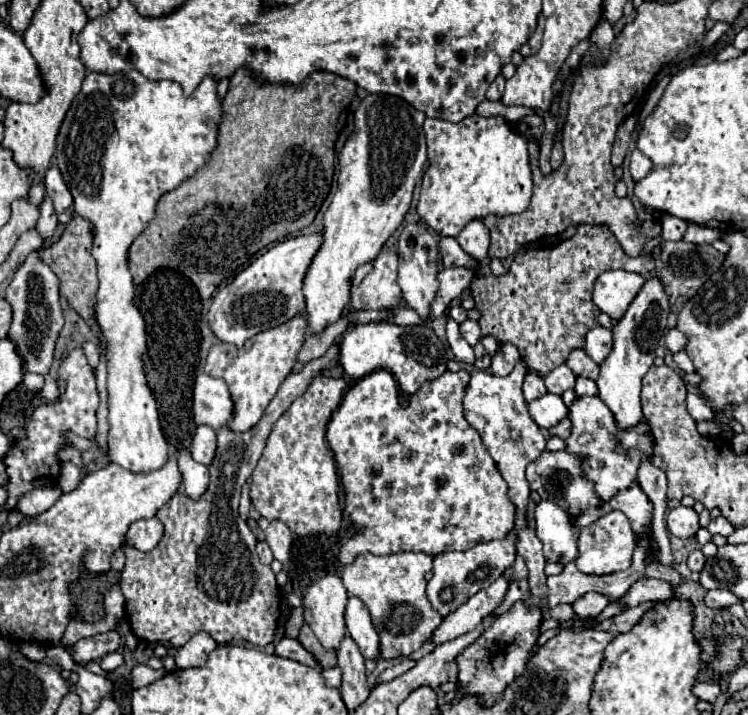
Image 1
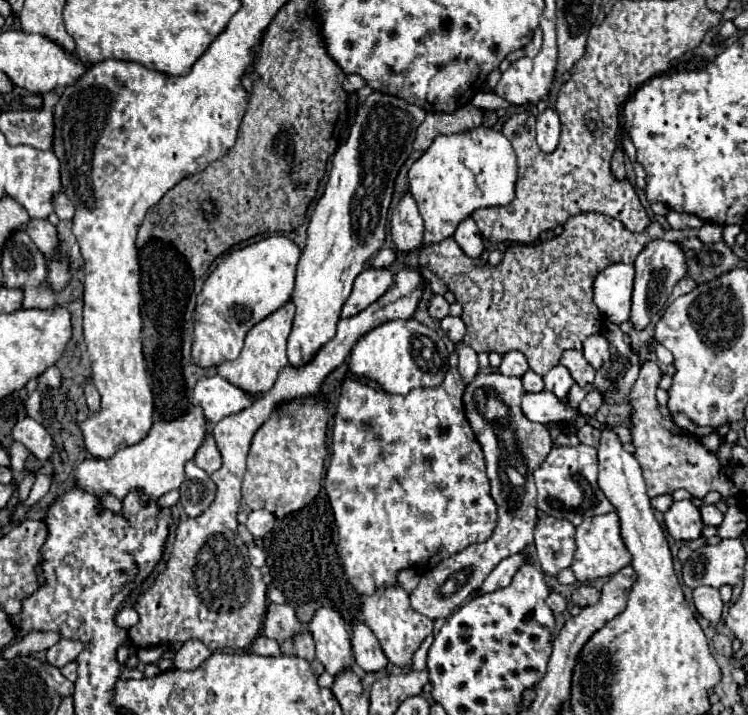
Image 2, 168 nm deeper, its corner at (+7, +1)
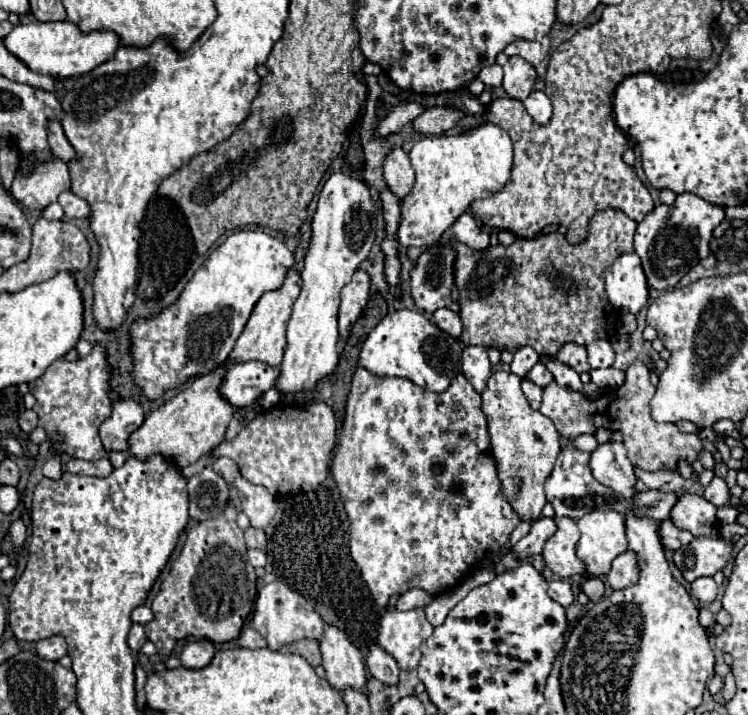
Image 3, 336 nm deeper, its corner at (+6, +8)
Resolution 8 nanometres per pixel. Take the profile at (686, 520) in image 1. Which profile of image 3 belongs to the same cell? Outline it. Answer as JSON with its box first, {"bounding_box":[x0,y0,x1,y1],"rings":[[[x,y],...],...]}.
{"bounding_box":[671,494,719,536],"rings":[[[685,494],[671,510],[671,520],[677,528],[691,532],[693,536],[719,536],[717,506],[703,496]]]}

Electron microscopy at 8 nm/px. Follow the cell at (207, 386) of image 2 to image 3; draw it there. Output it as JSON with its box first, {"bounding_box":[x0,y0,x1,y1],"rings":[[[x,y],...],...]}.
{"bounding_box":[221,362,277,406],"rings":[[[243,362],[229,366],[221,384],[221,394],[233,406],[255,404],[269,388],[275,386],[277,370],[265,362]]]}

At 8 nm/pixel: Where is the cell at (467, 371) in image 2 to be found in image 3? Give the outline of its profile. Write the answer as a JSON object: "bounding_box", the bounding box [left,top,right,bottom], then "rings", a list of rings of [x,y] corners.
{"bounding_box":[463,346,491,394],"rings":[[[467,346],[463,352],[463,374],[473,384],[473,388],[481,394],[491,378],[491,362],[487,350],[483,346]]]}

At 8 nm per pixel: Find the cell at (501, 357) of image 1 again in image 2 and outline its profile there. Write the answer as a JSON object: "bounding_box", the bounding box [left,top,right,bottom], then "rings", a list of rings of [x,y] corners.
{"bounding_box":[498,351,528,377],"rings":[[[508,351],[506,355],[502,355],[502,363],[500,363],[498,371],[502,375],[522,377],[528,371],[528,361],[526,361],[526,357],[520,351]]]}

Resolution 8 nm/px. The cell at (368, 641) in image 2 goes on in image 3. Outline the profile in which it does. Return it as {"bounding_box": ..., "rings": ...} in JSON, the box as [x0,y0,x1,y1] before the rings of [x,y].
{"bounding_box":[367,644,399,686],"rings":[[[377,644],[373,648],[369,648],[367,668],[379,682],[383,682],[387,686],[393,686],[393,684],[399,682],[399,666],[397,666],[397,662],[385,650],[381,650]]]}

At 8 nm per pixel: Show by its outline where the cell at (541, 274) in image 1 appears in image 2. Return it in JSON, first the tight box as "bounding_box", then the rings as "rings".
{"bounding_box":[420,213,722,375],"rings":[[[580,213],[574,215],[566,221],[564,233],[544,241],[544,243],[534,243],[534,245],[510,245],[502,263],[492,267],[482,263],[480,259],[470,259],[464,255],[464,251],[458,247],[458,243],[448,237],[440,243],[426,245],[420,249],[420,265],[436,273],[448,289],[456,295],[456,301],[462,305],[462,321],[466,323],[466,335],[464,343],[470,345],[476,353],[490,353],[496,351],[500,355],[516,349],[526,355],[528,365],[532,371],[538,375],[546,375],[552,367],[560,363],[562,351],[566,349],[582,349],[582,343],[588,335],[602,333],[604,331],[604,321],[602,315],[592,299],[592,283],[594,277],[608,265],[612,263],[634,263],[640,251],[656,239],[668,239],[668,241],[680,241],[684,237],[698,237],[702,243],[718,243],[722,241],[722,227],[714,223],[704,223],[700,229],[684,229],[684,231],[664,231],[658,222],[652,222],[644,231],[632,233],[624,229],[624,225],[608,215],[602,213]]]}

